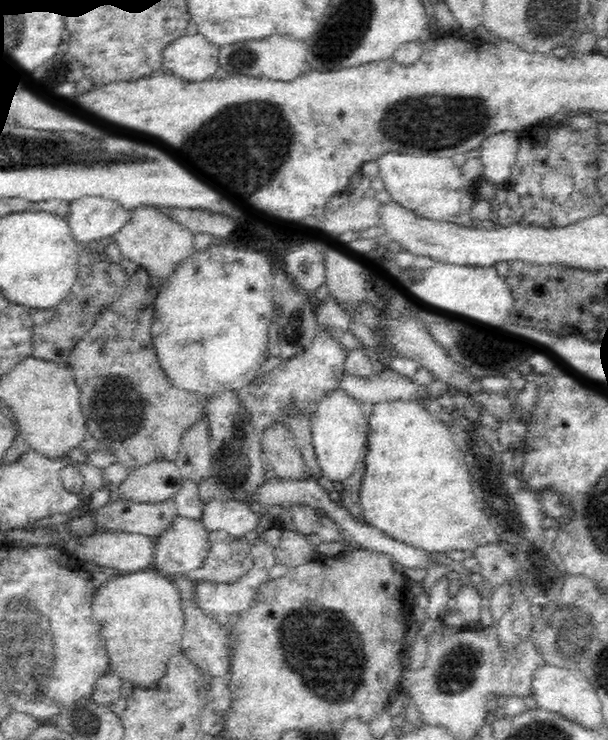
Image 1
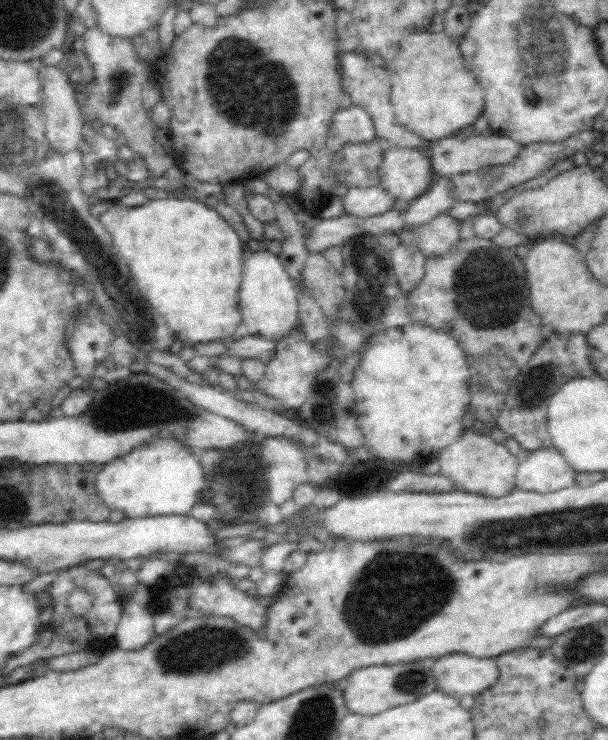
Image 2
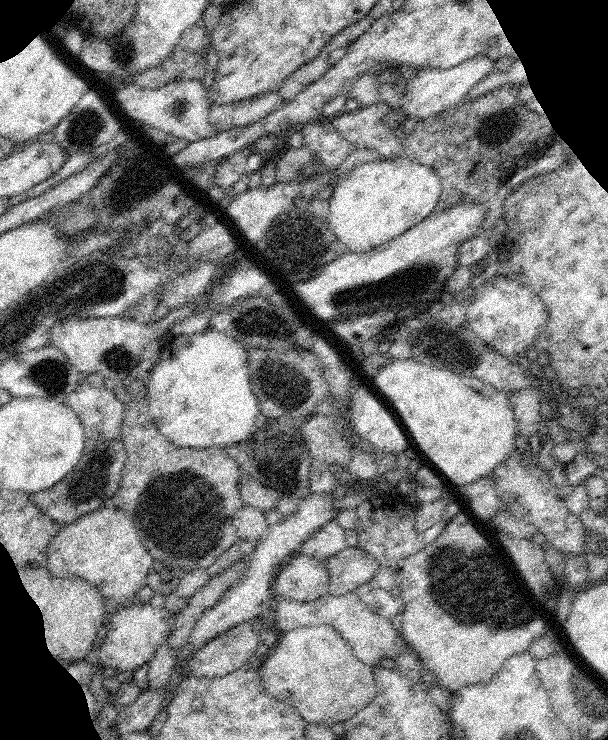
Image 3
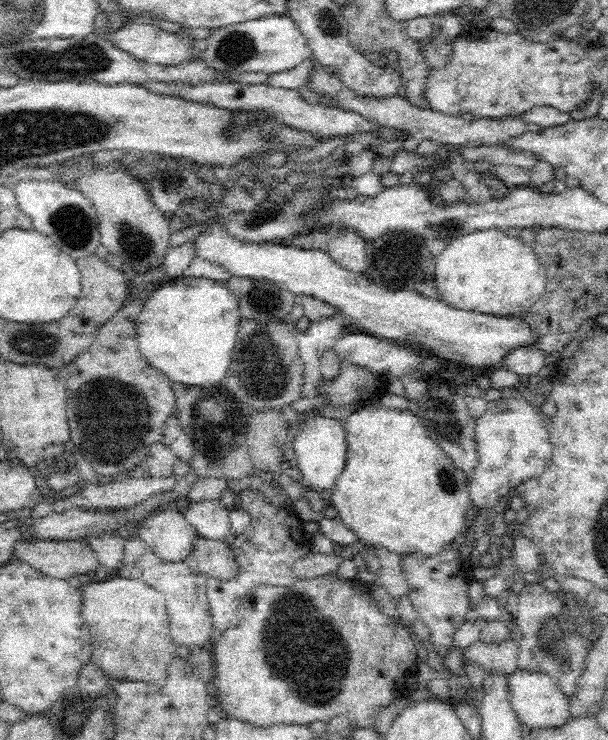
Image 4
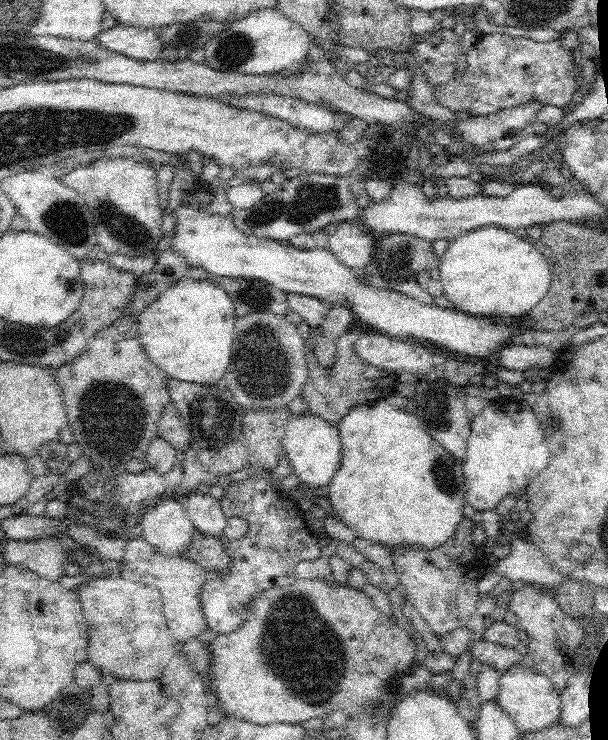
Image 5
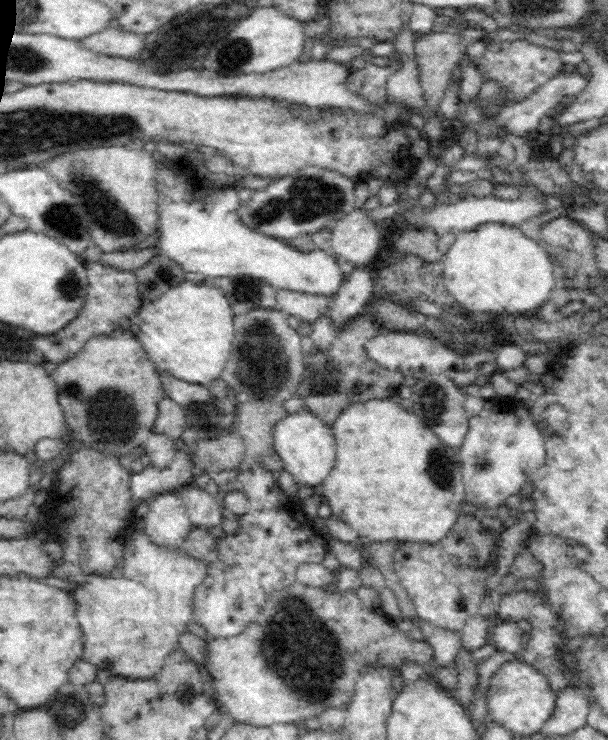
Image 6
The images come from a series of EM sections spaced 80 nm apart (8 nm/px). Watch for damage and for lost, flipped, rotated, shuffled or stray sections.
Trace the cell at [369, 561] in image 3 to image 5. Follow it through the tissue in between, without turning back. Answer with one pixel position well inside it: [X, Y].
[210, 554]

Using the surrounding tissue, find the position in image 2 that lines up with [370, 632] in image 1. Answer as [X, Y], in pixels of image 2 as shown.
[203, 111]

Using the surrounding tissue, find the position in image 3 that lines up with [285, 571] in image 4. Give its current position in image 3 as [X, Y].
[414, 536]

